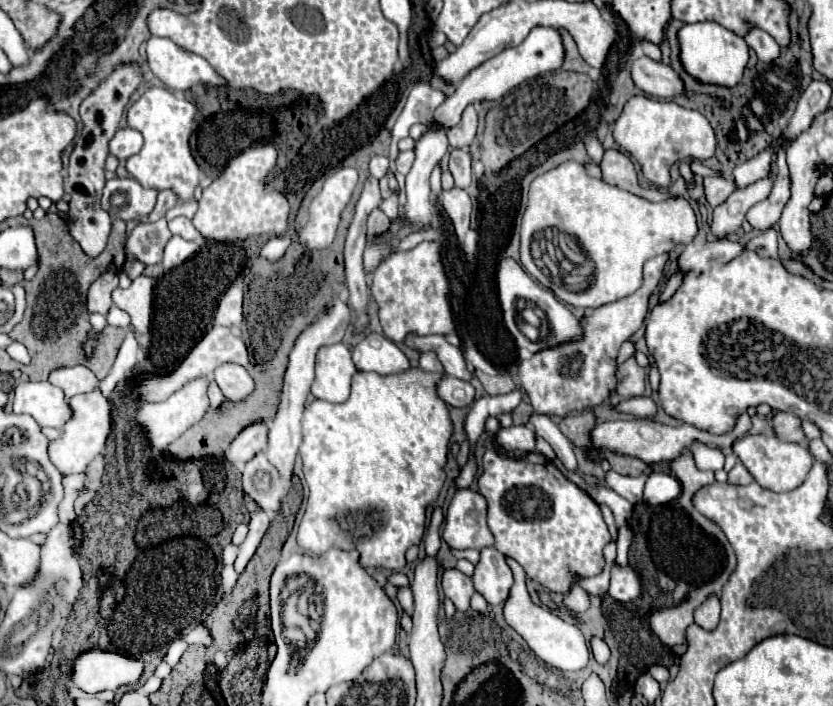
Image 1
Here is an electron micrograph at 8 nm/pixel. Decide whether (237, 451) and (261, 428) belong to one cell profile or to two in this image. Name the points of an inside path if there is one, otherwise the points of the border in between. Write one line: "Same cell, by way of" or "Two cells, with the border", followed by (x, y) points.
Same cell, by way of (238, 447)

